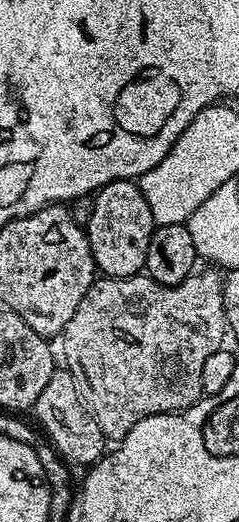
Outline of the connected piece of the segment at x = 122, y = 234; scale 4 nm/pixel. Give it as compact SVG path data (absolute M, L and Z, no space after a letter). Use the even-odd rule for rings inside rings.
M115 180L101 188L95 193L94 214L90 214L86 225L90 250L97 269L105 277L126 278L143 273L153 227L150 206L146 206L146 198L139 183Z

